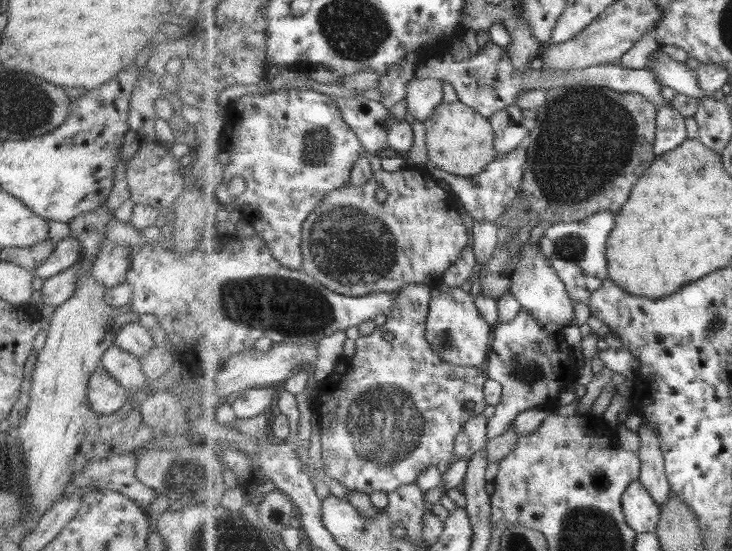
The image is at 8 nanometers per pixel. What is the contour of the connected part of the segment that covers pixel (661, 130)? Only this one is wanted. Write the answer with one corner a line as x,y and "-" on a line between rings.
672,104
657,105
657,130
655,152
657,156
675,150
681,146
689,136
685,128
685,116
683,116

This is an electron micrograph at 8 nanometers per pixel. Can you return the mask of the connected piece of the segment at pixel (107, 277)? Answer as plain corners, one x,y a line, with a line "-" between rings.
106,244
91,262
91,276
106,289
117,286
126,280
129,257
129,247

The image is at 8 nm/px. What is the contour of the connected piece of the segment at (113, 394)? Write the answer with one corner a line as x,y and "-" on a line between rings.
99,366
89,376
86,384
86,399
95,414
110,415
126,400
128,394

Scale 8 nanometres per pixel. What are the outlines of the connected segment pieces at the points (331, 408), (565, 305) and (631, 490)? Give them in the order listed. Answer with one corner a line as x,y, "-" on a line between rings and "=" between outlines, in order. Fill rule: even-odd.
433,284
409,285
395,292
396,299
394,300
392,312
387,316
385,324
377,326
369,336
359,336
355,340
356,349
354,354
351,357
340,358
335,365
334,371
325,380
325,386
329,388
329,392
319,394
319,397
316,397
320,400
319,406
317,406
317,412
319,412
321,422
320,441
322,442
322,464
324,465
325,473
327,477
335,479
347,489
372,495
375,492
395,492
401,487
416,483
422,472
427,470
429,466
437,466
439,462
453,461
456,459
456,440
461,435
465,423
470,418
483,414
483,410
487,408
488,401
484,393
484,384
487,382
488,373
485,371
485,366
458,367
456,364
451,364
449,361
443,360
432,349
432,346
426,339
432,288
-
387,334
391,334
392,338
389,341
384,341
387,340
385,338
-
469,400
475,404
473,411
463,409
463,406
465,406
464,402
469,402
=
525,244
521,250
521,259
511,274
511,290
522,304
522,310
527,311
541,326
556,324
560,329
571,325
575,316
575,308
568,288
561,277
553,270
552,264
545,258
540,244
=
639,480
628,487
622,502
625,518
635,532
638,534
656,532
660,523
662,508
656,500
653,500
649,489

